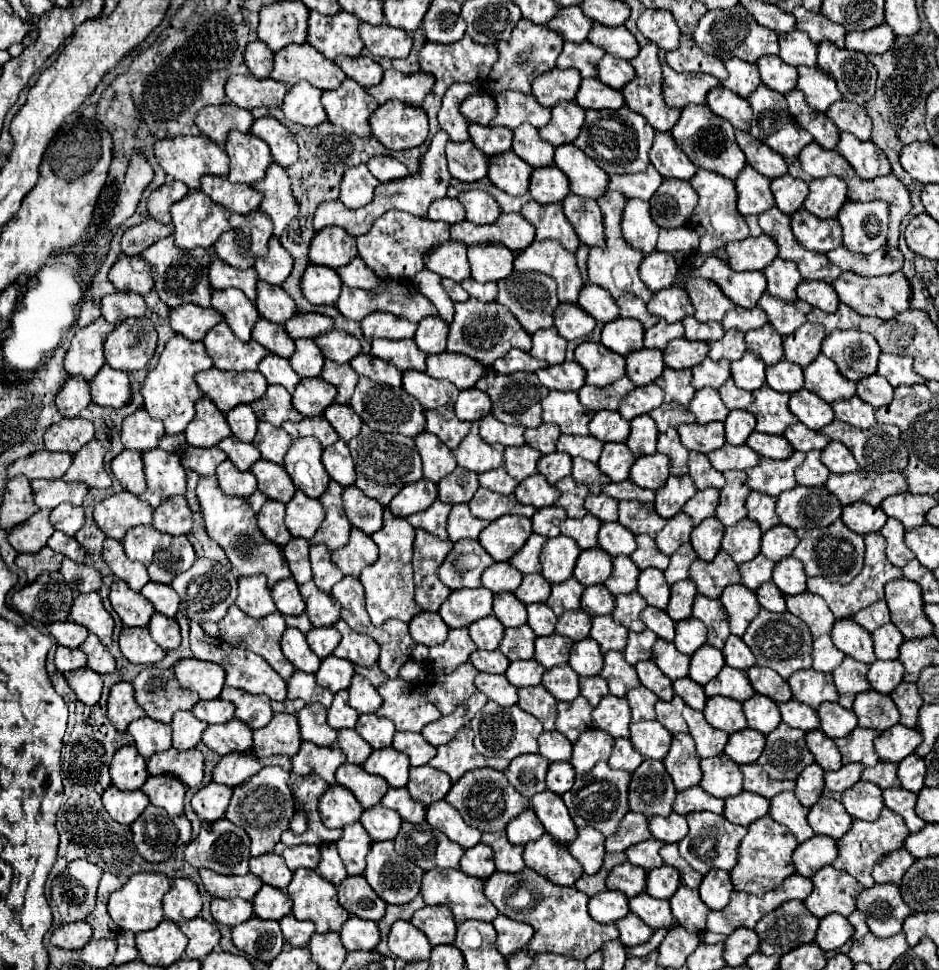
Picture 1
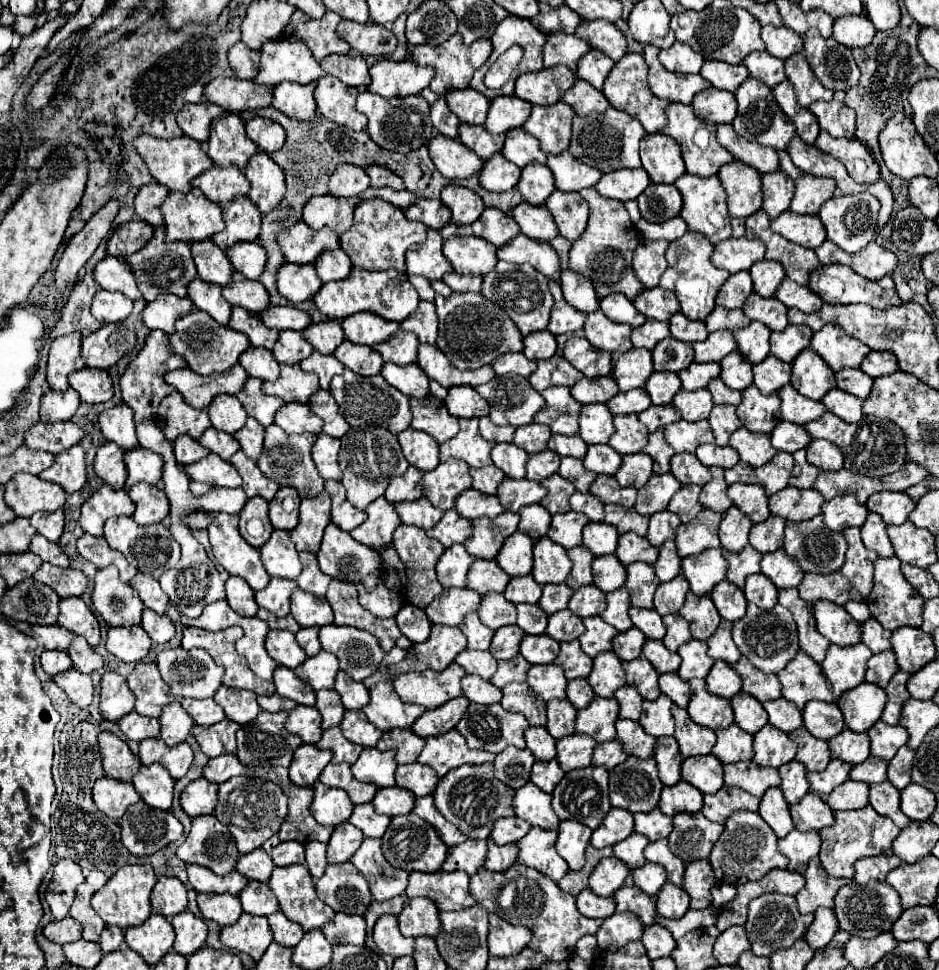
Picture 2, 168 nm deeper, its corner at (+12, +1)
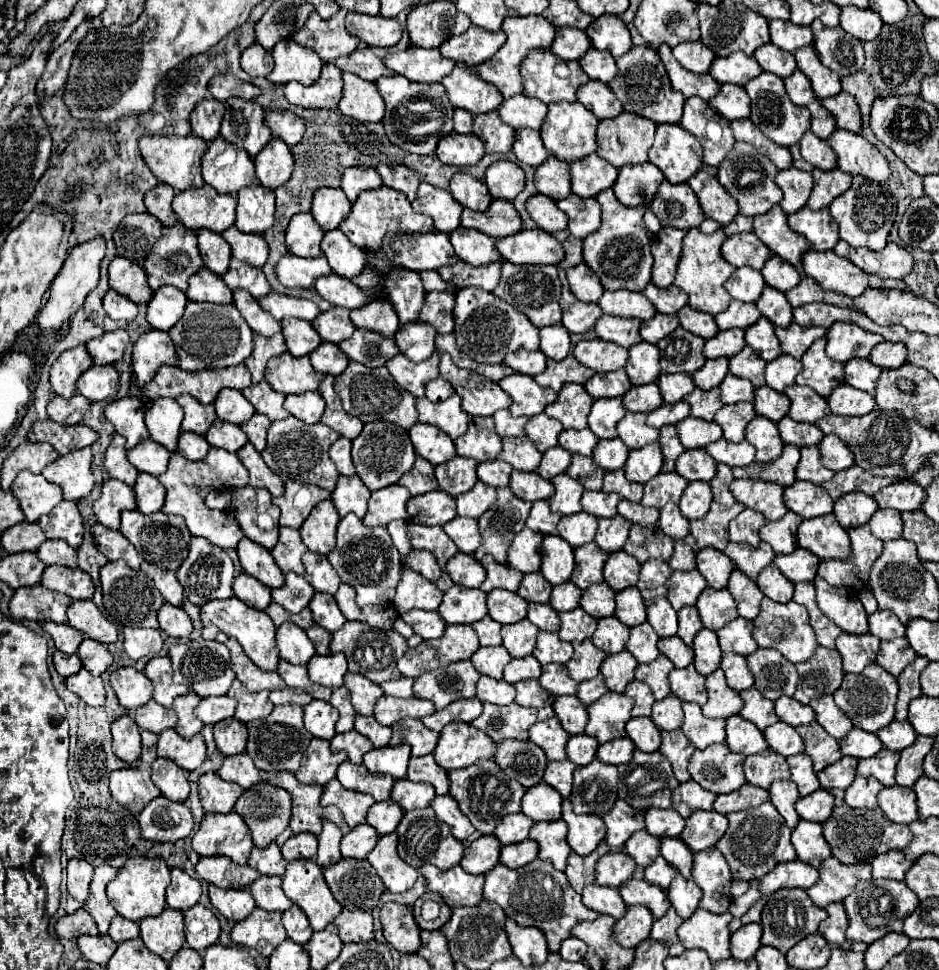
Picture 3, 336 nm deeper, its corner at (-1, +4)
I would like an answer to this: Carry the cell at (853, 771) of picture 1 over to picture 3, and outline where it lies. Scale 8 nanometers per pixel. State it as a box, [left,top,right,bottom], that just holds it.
[818,756,858,790]

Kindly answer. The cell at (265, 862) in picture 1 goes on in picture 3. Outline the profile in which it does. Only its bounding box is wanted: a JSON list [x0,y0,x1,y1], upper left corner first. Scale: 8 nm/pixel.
[248,842,286,876]

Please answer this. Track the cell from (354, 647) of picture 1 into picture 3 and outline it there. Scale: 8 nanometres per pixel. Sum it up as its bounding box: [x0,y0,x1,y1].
[330,622,408,684]

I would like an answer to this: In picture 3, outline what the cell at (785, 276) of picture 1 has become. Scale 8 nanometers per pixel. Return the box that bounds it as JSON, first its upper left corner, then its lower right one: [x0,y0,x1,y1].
[762,256,800,292]

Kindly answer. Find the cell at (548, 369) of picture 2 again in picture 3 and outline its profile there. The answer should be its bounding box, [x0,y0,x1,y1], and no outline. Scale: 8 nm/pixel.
[534,354,596,392]

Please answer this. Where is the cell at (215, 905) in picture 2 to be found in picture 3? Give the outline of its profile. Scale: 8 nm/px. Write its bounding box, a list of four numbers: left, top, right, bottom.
[208,886,256,922]

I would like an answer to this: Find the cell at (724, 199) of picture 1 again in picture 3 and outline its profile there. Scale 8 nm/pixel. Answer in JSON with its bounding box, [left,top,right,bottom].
[688,170,738,224]

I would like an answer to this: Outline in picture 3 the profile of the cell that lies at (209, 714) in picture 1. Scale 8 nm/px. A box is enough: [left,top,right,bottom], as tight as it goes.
[196,696,236,724]

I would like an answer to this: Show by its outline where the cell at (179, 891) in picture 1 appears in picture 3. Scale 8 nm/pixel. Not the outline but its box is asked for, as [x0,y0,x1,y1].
[166,868,202,912]

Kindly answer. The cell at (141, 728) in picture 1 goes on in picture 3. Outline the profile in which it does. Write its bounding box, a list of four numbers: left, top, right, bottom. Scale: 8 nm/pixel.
[132,700,176,734]

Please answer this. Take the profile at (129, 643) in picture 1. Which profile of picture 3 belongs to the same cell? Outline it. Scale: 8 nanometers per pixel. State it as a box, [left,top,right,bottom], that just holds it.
[124,628,164,658]

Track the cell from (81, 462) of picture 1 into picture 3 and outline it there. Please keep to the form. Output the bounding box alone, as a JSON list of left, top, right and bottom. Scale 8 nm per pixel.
[42,448,94,500]

